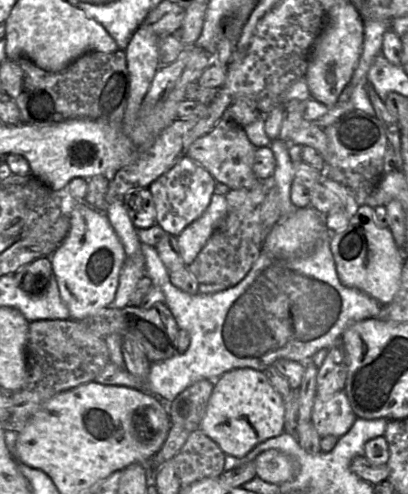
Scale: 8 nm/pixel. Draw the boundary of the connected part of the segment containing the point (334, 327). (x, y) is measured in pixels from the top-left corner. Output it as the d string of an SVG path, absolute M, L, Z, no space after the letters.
M330 233L329 237L320 240L315 252L307 257L275 257L261 252L241 282L209 294L189 294L175 287L169 279L169 271L155 248L141 244L146 276L151 278L153 286L163 292L164 303L171 311L178 327L190 333L190 345L182 354L178 353L162 362L152 363L146 380L132 375L124 367L109 363L96 376L95 381L102 385L125 386L144 394L173 400L184 389L202 379L216 380L224 373L237 368L251 368L265 372L279 359L307 363L321 349L330 349L338 339L342 338L350 325L361 320L377 318L383 307L367 294L341 282L331 251L331 237Z

